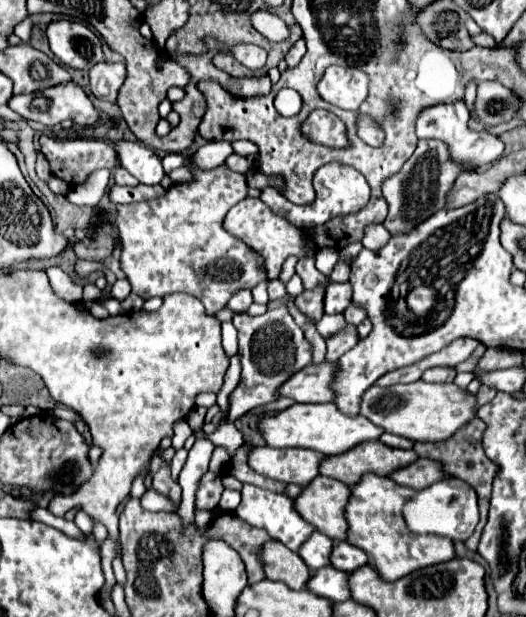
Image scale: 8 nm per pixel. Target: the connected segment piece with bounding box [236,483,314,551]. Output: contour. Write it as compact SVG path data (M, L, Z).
M244 483L242 487L242 501L236 509L236 515L240 519L244 519L248 525L252 527L258 527L258 529L264 529L272 539L284 543L288 549L292 551L298 551L300 545L310 537L310 533L314 531L314 527L310 523L306 523L294 509L294 503L292 499L288 499L286 495L282 493L272 493L272 491L264 491L256 485L250 485L250 483Z

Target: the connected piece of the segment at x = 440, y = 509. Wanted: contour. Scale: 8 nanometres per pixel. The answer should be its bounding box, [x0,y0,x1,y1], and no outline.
[402,477,478,541]

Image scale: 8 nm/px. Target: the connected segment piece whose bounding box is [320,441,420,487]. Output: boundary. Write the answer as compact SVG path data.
M364 441L346 453L326 457L320 463L320 475L338 479L352 487L362 473L374 473L384 477L400 467L412 465L416 459L420 457L414 451L392 449L382 445L380 441Z

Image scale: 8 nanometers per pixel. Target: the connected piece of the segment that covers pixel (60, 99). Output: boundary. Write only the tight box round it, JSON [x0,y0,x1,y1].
[8,83,106,127]

